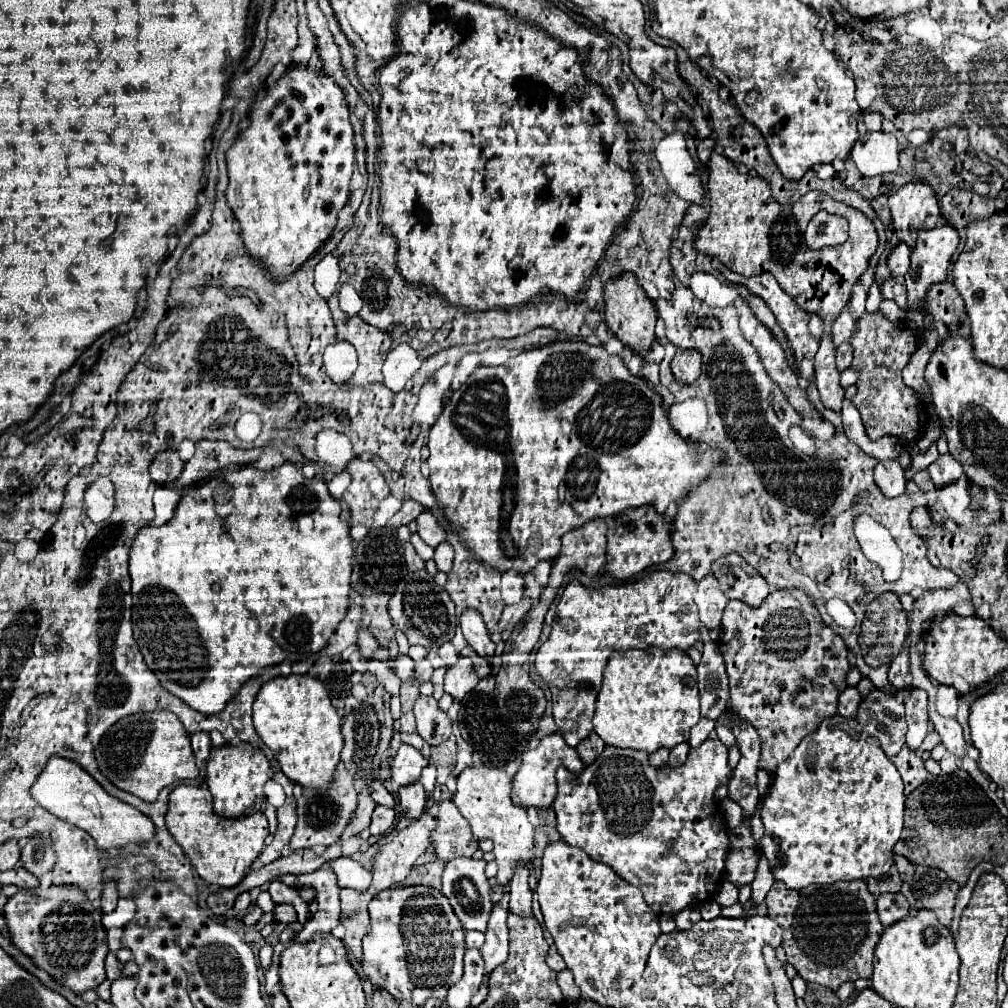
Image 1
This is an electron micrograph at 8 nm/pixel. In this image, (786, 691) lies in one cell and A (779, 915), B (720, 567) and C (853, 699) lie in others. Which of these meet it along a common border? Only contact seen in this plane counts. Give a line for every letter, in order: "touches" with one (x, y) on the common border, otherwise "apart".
A: apart
B: touches (749, 604)
C: touches (838, 699)

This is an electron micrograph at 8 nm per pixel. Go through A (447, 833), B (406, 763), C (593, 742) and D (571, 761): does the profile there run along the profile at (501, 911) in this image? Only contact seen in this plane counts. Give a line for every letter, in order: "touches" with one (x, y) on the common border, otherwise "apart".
A: apart
B: apart
C: apart
D: apart

